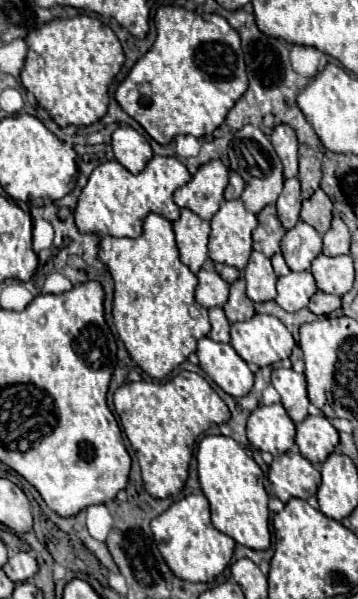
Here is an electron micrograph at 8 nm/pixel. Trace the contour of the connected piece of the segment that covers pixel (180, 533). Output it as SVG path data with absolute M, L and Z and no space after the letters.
M190 494L174 502L164 514L154 518L150 526L168 568L186 582L214 582L234 556L236 542L214 528L210 520L210 504L204 494Z

